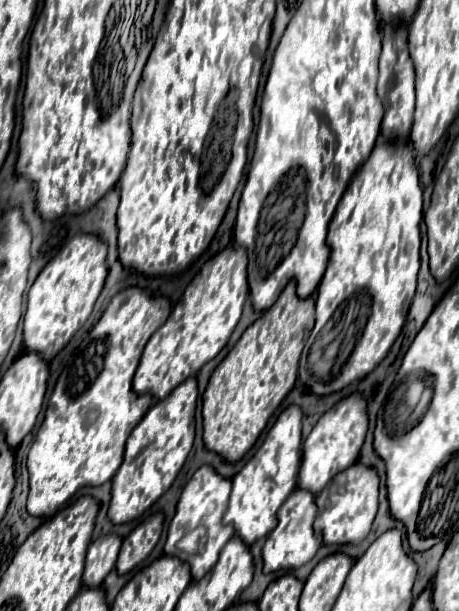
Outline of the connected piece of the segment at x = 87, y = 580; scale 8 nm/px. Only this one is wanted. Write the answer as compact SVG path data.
M104 534L92 540L86 554L86 568L84 568L84 586L102 586L106 574L114 568L122 538L116 534Z

